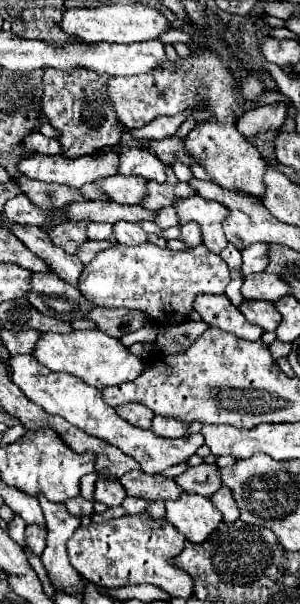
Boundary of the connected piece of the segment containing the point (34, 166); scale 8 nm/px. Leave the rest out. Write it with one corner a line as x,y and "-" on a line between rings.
94,151
92,155
84,155
80,159
64,159
64,155
30,155
20,159
18,169
30,179
82,187
86,183
94,183
96,179
116,175
118,155
116,151
108,151
108,155

